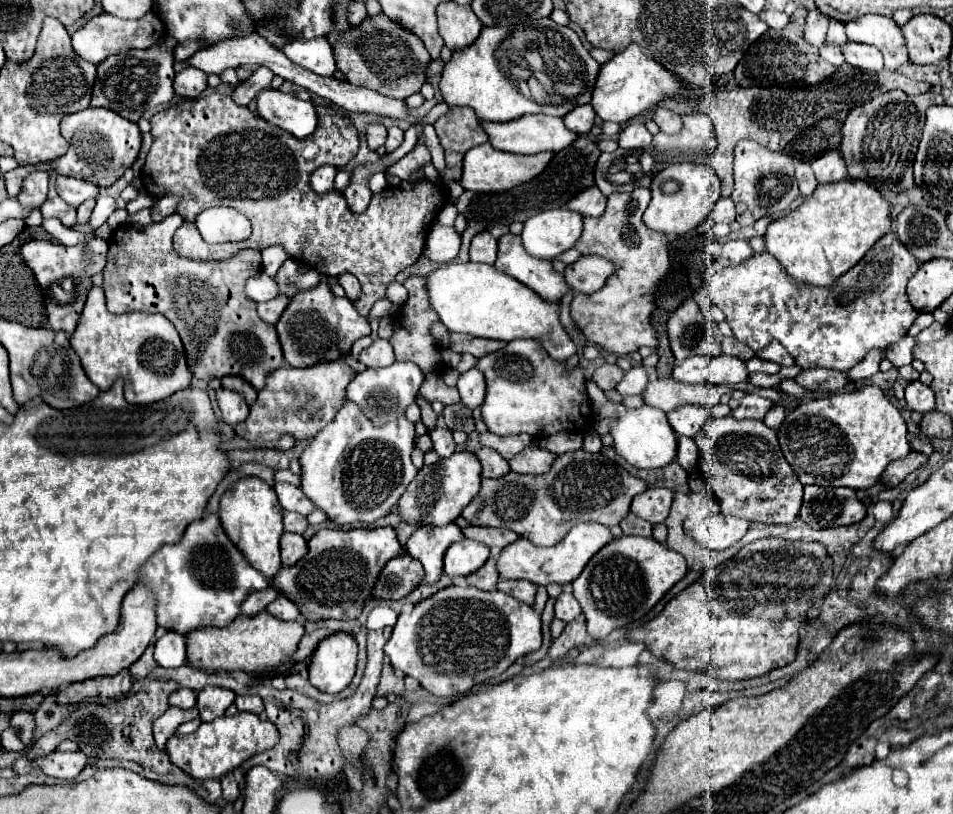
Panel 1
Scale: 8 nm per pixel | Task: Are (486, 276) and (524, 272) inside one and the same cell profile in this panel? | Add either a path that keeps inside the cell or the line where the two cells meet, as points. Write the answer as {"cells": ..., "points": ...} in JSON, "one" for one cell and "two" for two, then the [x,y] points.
{"cells":"two","points":[[494,266],[500,273],[505,273],[507,276],[513,277],[516,281],[522,283],[522,285],[526,285],[527,288],[530,288],[549,304]]}

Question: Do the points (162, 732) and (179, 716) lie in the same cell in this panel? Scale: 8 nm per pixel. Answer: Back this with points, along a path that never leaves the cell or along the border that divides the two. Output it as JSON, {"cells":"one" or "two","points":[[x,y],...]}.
{"cells":"one","points":[[169,724]]}

